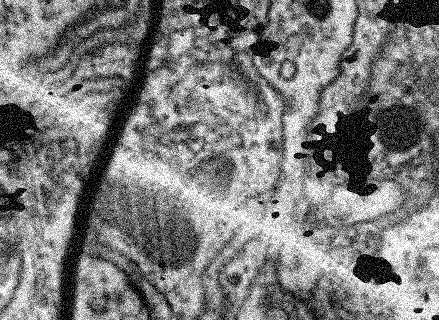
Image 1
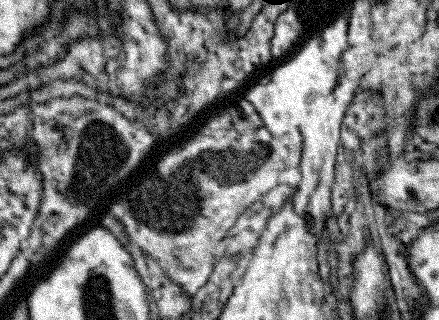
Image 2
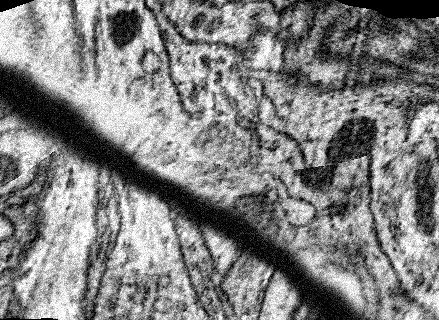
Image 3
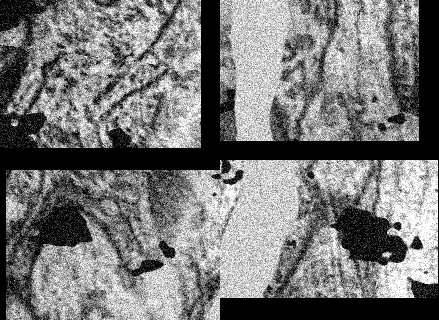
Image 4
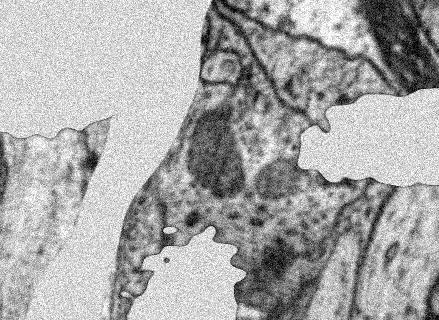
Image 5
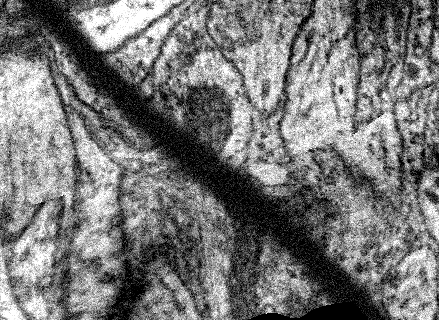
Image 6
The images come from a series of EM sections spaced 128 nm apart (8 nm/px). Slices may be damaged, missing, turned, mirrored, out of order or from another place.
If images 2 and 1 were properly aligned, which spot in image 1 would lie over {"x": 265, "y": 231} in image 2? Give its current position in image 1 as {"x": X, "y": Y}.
{"x": 250, "y": 257}

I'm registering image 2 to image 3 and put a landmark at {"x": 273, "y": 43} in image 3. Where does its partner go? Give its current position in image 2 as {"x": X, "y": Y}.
{"x": 175, "y": 42}

